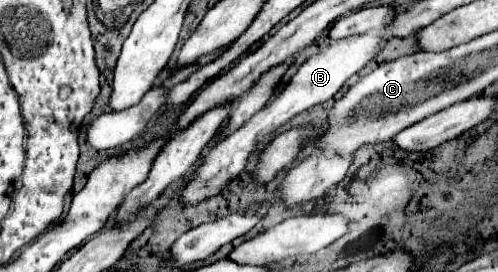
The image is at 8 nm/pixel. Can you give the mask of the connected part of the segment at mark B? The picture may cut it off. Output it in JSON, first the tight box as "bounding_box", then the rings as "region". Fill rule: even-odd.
{"bounding_box":[179,33,383,205],"region":[[[363,33],[363,35],[353,35],[353,37],[331,41],[327,47],[311,55],[299,67],[299,71],[289,79],[289,83],[277,93],[277,97],[271,99],[271,103],[265,109],[255,113],[241,129],[233,131],[229,137],[225,137],[221,143],[213,147],[213,151],[205,157],[203,165],[187,179],[185,187],[181,189],[179,195],[183,197],[183,201],[195,205],[203,199],[217,195],[233,177],[237,177],[245,169],[245,161],[255,151],[257,141],[263,135],[285,125],[297,113],[331,99],[353,75],[357,75],[369,61],[373,61],[381,53],[381,49],[383,49],[383,37],[379,33]]]}

